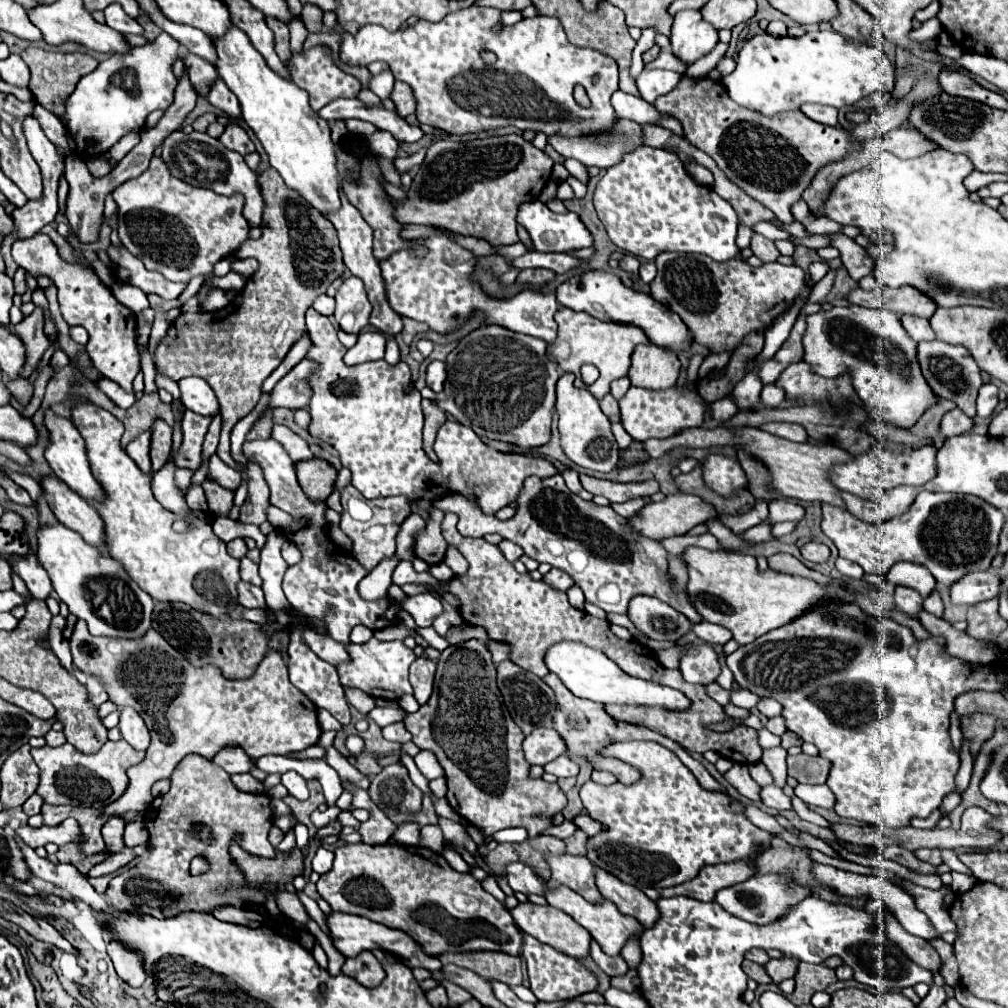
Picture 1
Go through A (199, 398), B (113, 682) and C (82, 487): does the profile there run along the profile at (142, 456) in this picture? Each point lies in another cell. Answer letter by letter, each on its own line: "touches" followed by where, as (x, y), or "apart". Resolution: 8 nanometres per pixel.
A: apart
B: apart
C: apart

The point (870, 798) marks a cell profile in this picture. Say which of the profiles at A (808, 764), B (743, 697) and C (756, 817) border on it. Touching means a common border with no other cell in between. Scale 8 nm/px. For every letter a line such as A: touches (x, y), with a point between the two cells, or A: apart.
A: touches (829, 765)
B: touches (752, 691)
C: apart

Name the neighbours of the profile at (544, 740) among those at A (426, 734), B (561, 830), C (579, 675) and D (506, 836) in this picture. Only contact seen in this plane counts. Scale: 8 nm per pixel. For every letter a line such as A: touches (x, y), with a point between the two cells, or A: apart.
A: touches (523, 752)
B: apart
C: apart
D: apart

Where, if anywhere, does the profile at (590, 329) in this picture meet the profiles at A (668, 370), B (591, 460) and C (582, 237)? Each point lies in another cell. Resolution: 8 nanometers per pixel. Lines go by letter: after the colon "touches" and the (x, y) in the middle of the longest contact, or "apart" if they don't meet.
A: touches (632, 353)
B: touches (574, 379)
C: apart

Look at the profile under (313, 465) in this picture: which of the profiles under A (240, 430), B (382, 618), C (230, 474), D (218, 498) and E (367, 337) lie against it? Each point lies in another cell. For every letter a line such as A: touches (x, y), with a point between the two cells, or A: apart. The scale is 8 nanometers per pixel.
A: apart
B: touches (302, 489)
C: apart
D: apart
E: apart

